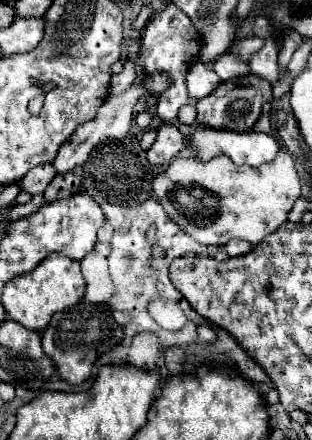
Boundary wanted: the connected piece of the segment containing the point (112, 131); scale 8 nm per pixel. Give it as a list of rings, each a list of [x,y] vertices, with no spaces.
[[[154,75],[154,79],[144,79],[142,83],[138,85],[132,85],[128,91],[120,93],[120,95],[110,95],[104,105],[100,107],[96,119],[80,125],[74,133],[72,133],[72,139],[68,139],[68,143],[64,143],[64,147],[60,147],[52,167],[56,169],[56,173],[68,173],[76,167],[84,167],[90,159],[90,153],[94,151],[94,147],[98,147],[100,143],[108,141],[108,139],[124,139],[130,131],[130,125],[132,125],[132,111],[138,103],[138,99],[146,97],[146,95],[160,95],[164,89],[168,87],[168,79],[164,75]]]

